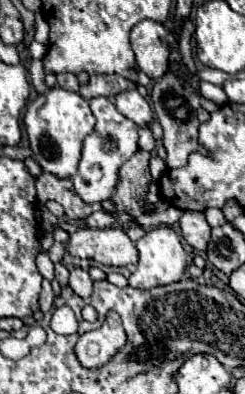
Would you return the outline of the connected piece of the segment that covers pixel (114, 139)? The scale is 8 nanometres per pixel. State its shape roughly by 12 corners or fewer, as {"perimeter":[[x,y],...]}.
{"perimeter":[[110,99],[88,103],[94,131],[82,143],[76,193],[114,195],[122,163],[138,151],[136,123]]}

